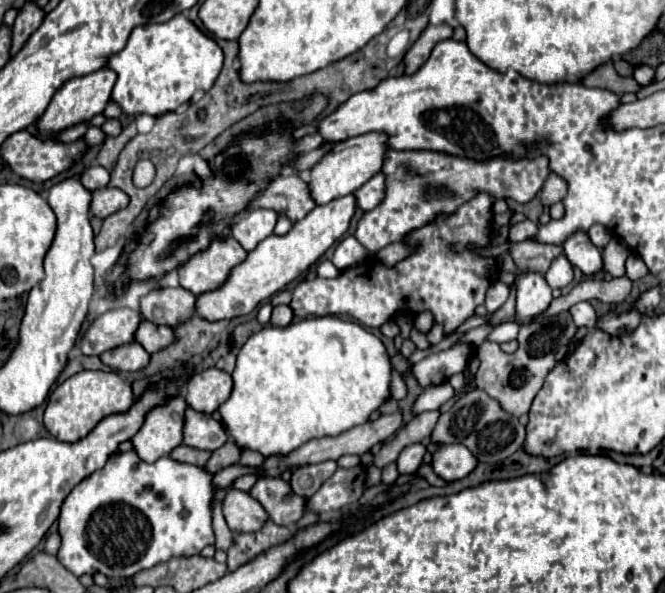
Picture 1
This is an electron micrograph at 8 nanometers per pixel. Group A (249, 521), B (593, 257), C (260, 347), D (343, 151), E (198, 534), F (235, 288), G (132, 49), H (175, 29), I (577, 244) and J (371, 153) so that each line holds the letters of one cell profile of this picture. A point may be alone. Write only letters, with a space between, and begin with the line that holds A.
A
B I
C
D J
E
F
G H

